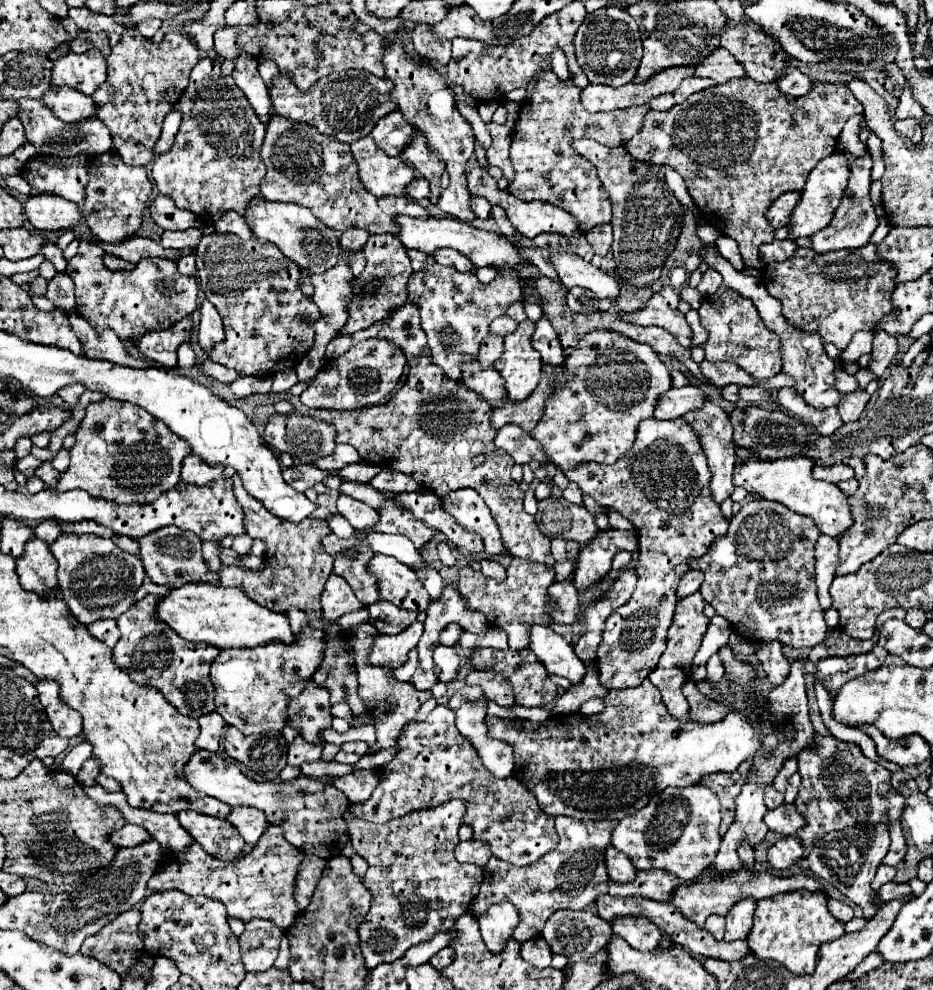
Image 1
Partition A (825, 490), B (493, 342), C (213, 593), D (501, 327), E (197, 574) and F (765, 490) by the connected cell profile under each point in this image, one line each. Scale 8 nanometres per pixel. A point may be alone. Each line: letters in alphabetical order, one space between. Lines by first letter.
A F
B
C
D
E

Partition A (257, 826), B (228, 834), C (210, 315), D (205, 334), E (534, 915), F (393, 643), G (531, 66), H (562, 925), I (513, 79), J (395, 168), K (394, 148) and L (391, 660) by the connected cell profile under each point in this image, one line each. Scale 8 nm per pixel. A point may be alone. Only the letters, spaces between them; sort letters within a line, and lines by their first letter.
A
B
C D
E
F L
G I
H
J
K

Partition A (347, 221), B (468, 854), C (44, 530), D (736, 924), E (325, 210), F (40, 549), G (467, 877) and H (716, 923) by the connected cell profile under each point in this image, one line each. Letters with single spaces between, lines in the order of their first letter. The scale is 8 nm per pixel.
A E
B
C
D
F
G
H

